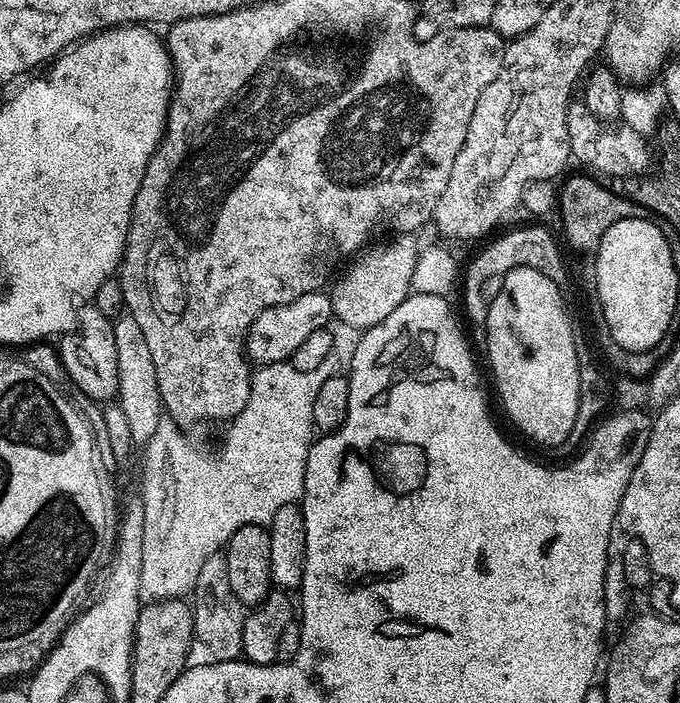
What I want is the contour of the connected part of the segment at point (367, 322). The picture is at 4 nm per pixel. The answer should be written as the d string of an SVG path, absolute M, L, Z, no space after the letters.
M392 238L389 244L380 244L377 248L369 247L361 251L351 261L352 269L336 284L336 289L331 289L332 311L337 321L349 324L352 328L367 330L386 318L386 314L394 314L398 306L412 292L411 275L418 255L418 244L412 238Z

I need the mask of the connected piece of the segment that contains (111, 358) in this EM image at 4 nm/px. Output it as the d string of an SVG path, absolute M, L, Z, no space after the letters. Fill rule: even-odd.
M89 302L76 315L75 328L63 333L58 340L60 360L64 364L67 379L73 380L77 390L85 392L92 400L111 401L120 390L118 346L114 346L112 326L110 317L102 314L102 310L98 310L95 303Z

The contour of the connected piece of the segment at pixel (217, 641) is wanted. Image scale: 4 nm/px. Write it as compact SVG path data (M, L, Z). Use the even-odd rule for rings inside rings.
M213 553L199 568L198 582L192 593L193 631L195 639L209 652L213 661L235 660L242 653L242 628L246 606L231 589L223 553Z

